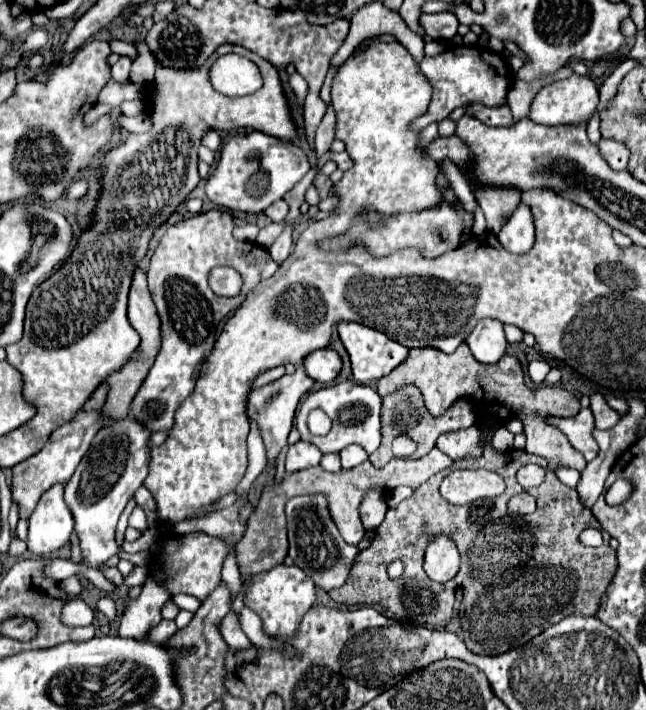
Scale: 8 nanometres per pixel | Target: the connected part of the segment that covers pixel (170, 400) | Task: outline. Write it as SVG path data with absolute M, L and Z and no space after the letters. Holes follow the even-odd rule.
M208 211L208 213L200 213L200 215L192 215L188 219L178 221L176 225L168 227L168 231L164 233L162 241L158 243L158 247L154 249L152 261L150 261L150 269L148 269L148 289L150 295L154 299L154 305L158 309L160 315L160 331L162 331L162 345L160 351L156 355L154 365L150 367L142 387L138 389L134 401L132 401L132 415L144 423L150 431L168 431L174 425L174 413L180 407L180 403L194 391L196 387L196 373L200 369L200 365L206 361L206 357L212 353L214 343L216 343L216 329L220 325L220 321L232 313L236 307L240 307L248 295L248 291L254 289L262 279L268 279L276 273L278 263L270 257L270 255L248 255L252 245L250 243L242 243L236 241L232 237L232 229L234 229L234 219L228 211ZM216 265L230 265L236 271L240 271L240 275L244 277L244 287L242 293L238 297L218 297L212 293L212 289L208 287L208 273L212 267Z

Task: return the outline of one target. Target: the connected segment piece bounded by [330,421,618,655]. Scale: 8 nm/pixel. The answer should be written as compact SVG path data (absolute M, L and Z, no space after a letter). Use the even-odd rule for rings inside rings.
M496 421L484 425L484 455L480 459L468 457L456 461L448 473L456 469L488 469L506 481L506 491L492 499L478 499L474 505L452 505L442 499L438 491L440 481L448 473L442 471L434 475L428 483L420 485L410 499L386 511L386 519L376 529L370 547L360 551L348 583L330 591L336 603L348 607L378 603L400 623L446 627L452 619L456 591L462 589L460 627L466 637L466 647L478 655L500 655L522 647L568 615L596 615L600 599L618 567L616 551L608 547L610 535L600 529L590 509L580 503L578 493L560 483L552 471L546 473L542 485L528 491L536 497L538 509L532 515L512 515L508 499L522 491L516 481L516 471L528 463L548 467L548 461L524 451L512 451L512 461L506 455L492 453L488 443L496 427ZM586 527L602 531L602 547L584 547L580 543L580 533ZM430 533L446 535L458 545L460 571L448 583L430 581L422 569L424 553L430 543L426 537ZM520 541L532 541L534 547L522 549ZM394 559L406 563L406 571L400 579L390 579L386 573L386 567Z

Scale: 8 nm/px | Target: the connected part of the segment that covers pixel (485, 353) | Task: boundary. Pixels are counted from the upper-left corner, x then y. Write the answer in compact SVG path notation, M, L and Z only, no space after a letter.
M484 319L484 323L478 323L474 331L468 335L466 345L470 347L476 361L492 365L492 363L498 363L506 355L508 341L504 337L502 323Z

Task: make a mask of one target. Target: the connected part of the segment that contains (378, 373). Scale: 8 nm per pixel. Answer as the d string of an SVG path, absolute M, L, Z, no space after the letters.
M340 323L338 327L338 335L350 355L350 361L352 361L352 373L354 373L354 379L358 383L368 383L368 381L378 381L386 375L390 375L392 369L396 369L406 357L408 357L408 347L388 339L384 333L376 331L376 329L368 329L360 323Z

